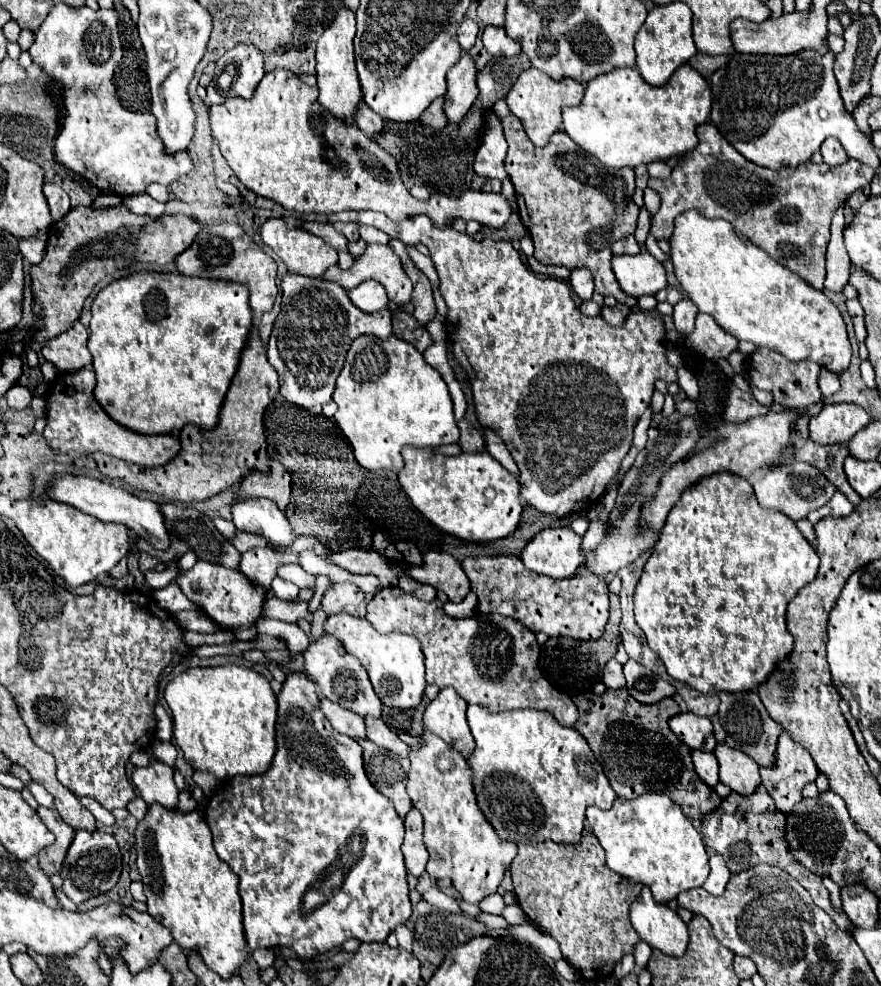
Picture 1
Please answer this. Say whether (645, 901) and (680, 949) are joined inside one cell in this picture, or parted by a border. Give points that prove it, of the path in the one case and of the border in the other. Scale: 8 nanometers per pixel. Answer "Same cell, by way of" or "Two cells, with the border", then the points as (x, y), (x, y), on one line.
Same cell, by way of (659, 928)

